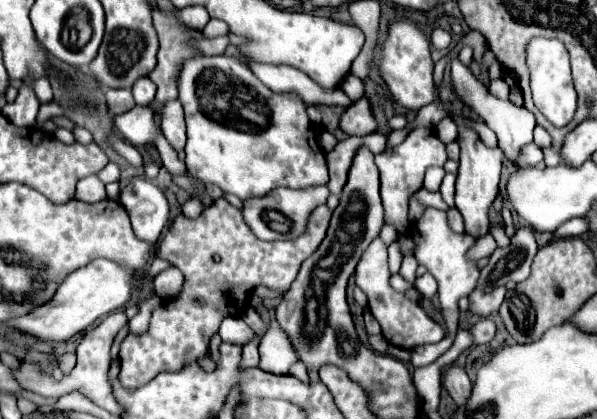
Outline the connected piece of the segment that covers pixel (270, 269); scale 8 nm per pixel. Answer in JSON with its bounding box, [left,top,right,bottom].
[120,198,332,390]

